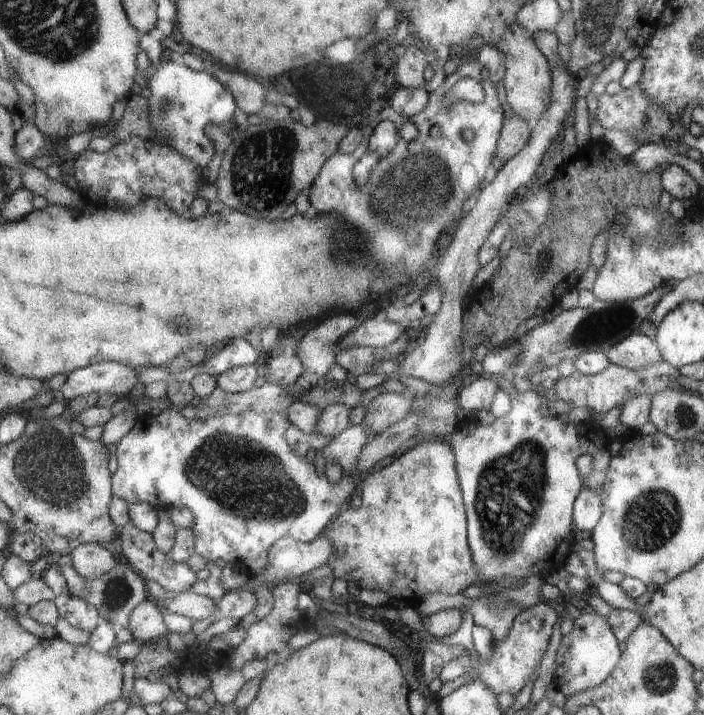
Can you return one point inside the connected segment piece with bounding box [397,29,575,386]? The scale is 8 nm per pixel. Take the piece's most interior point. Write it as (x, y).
(435, 359)

